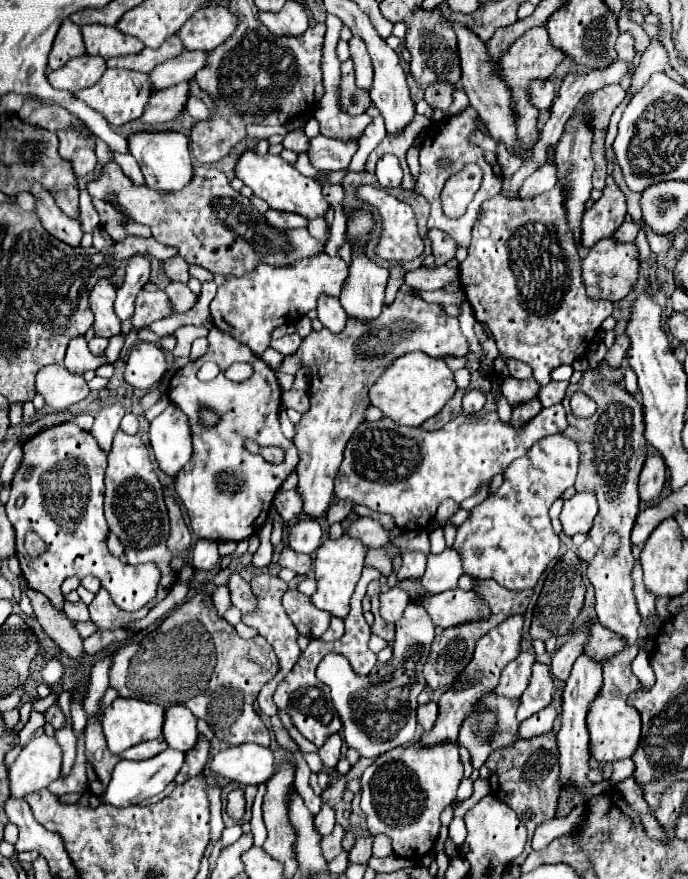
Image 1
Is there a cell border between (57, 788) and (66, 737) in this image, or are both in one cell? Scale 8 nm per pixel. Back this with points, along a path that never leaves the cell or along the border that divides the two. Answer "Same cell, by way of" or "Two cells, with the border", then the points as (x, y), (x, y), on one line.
Two cells, with the border (61, 778), (69, 777), (70, 773), (72, 772), (77, 757), (78, 735)

